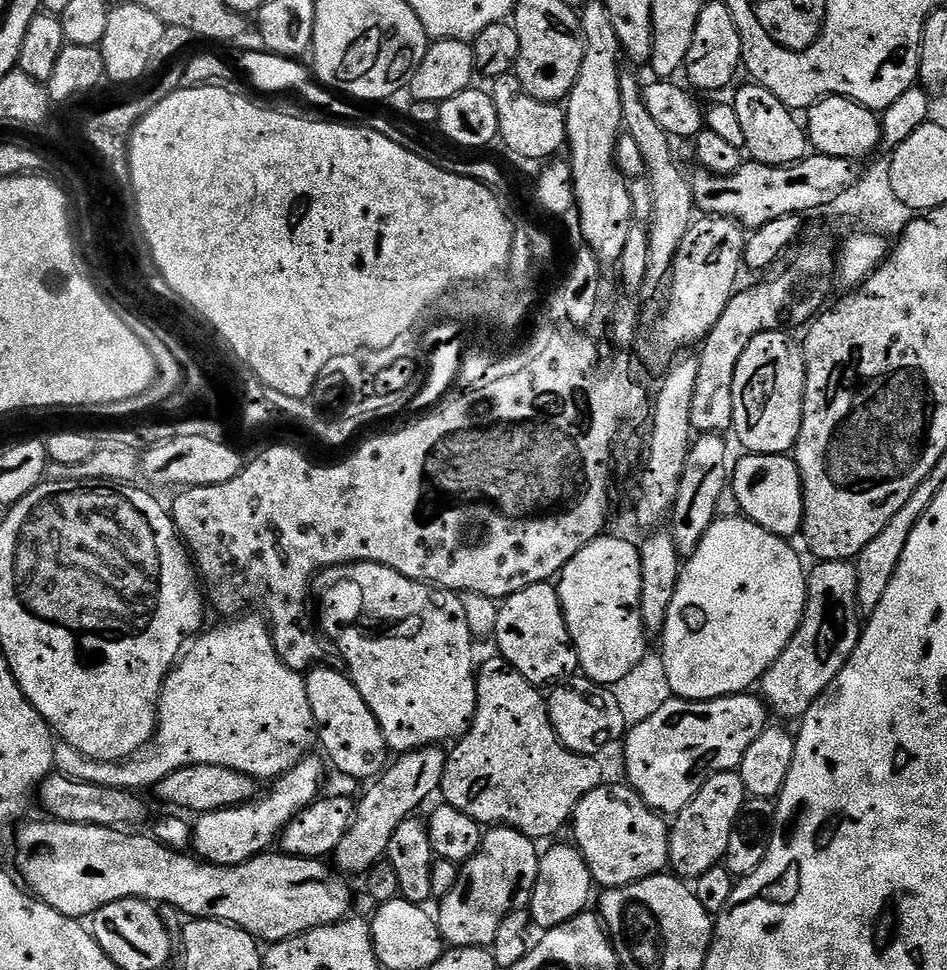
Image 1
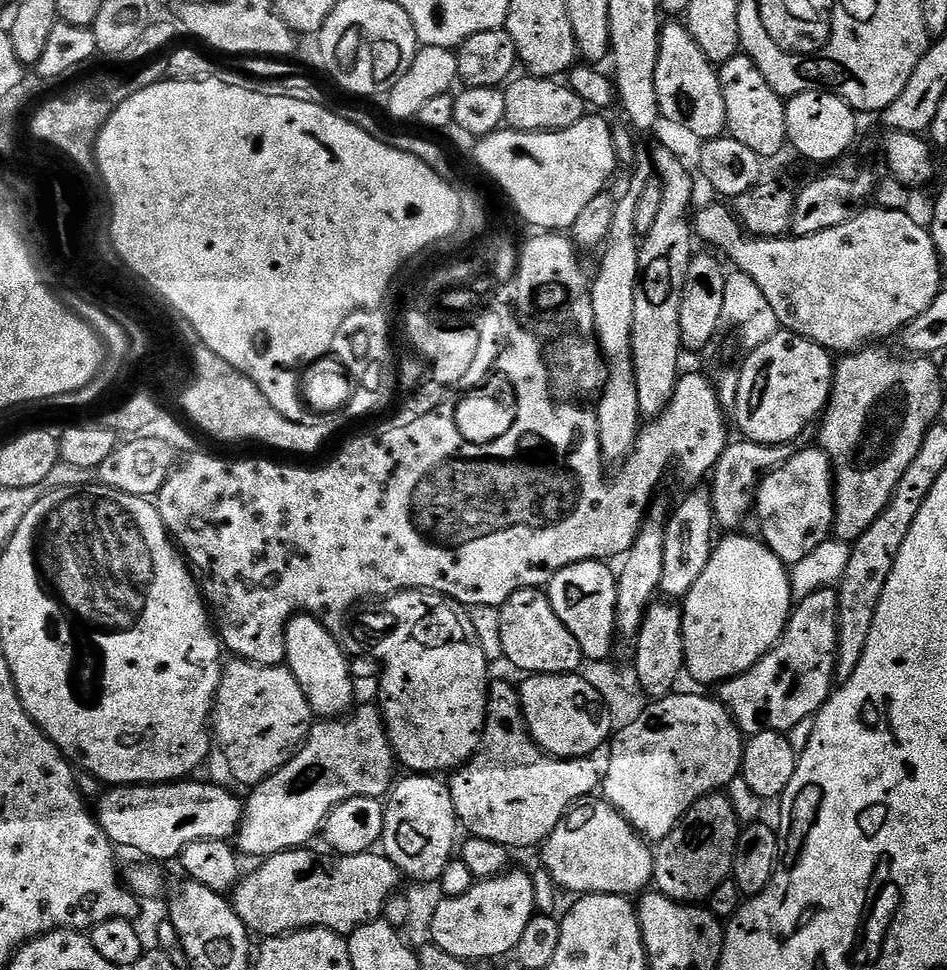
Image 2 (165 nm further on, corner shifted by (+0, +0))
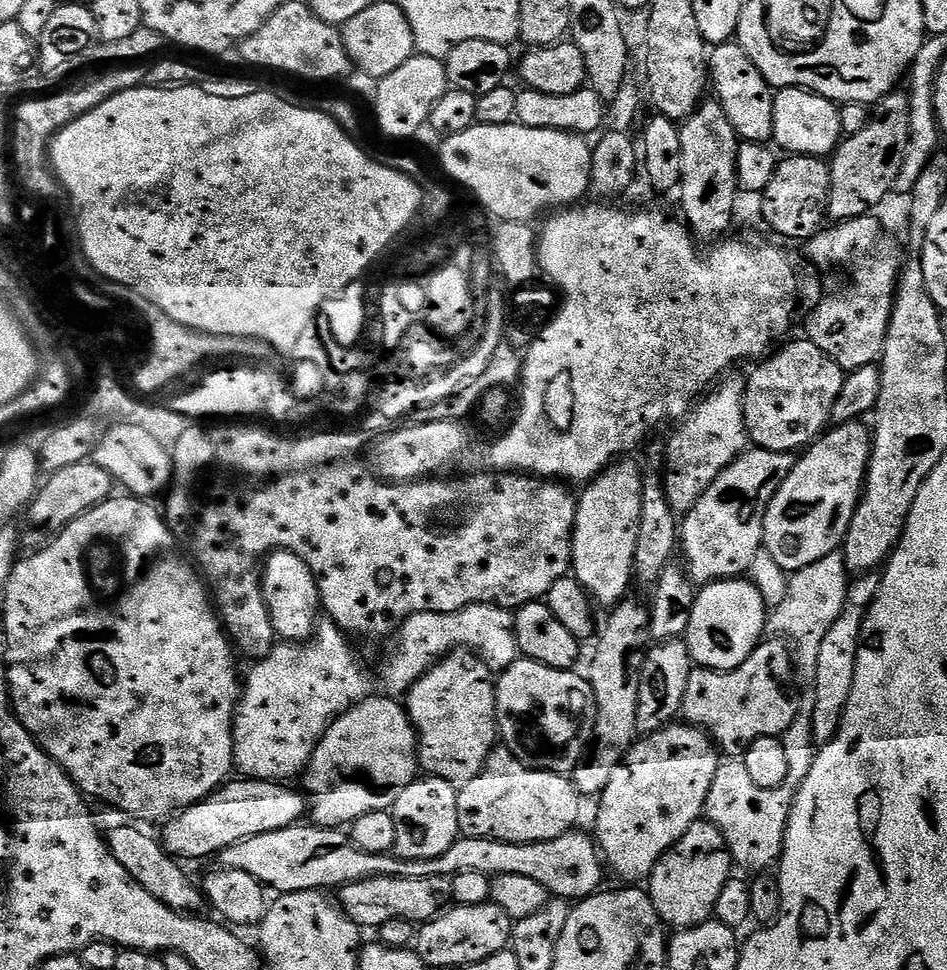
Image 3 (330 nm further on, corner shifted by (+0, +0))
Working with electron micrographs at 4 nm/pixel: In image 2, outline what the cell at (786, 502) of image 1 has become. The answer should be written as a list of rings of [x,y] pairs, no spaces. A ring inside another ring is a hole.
[[[818,446],[793,451],[790,462],[767,473],[754,497],[754,512],[760,521],[760,536],[786,566],[802,562],[810,550],[829,539],[836,518],[832,463]]]

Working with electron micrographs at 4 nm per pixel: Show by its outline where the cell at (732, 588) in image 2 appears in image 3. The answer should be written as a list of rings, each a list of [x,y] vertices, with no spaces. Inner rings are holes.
[[[748,578],[719,580],[705,584],[696,593],[694,610],[690,614],[690,626],[686,633],[688,652],[699,667],[712,668],[715,672],[729,672],[758,647],[766,636],[770,615],[764,596],[748,581]]]

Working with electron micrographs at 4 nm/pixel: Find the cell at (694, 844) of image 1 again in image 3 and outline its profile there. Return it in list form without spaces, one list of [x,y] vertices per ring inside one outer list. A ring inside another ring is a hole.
[[[701,818],[682,834],[676,847],[656,863],[646,881],[646,891],[654,910],[669,929],[693,928],[713,919],[718,894],[722,894],[722,886],[733,879],[732,868],[734,861],[722,834],[707,819]]]

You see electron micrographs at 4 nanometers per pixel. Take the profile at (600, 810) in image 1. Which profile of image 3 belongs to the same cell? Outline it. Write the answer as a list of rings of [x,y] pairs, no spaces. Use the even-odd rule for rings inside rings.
[[[293,826],[274,830],[266,834],[258,834],[254,838],[246,838],[234,846],[218,853],[219,867],[230,870],[246,870],[246,874],[254,874],[258,882],[264,885],[265,889],[276,894],[285,892],[315,892],[317,890],[339,890],[345,884],[353,884],[359,880],[365,880],[371,876],[397,876],[398,878],[422,878],[428,876],[456,876],[459,872],[477,872],[486,874],[490,878],[501,876],[502,874],[522,874],[522,878],[534,878],[534,882],[539,882],[544,889],[553,897],[567,900],[569,902],[579,902],[596,895],[601,891],[606,873],[606,864],[602,859],[602,853],[593,837],[588,836],[581,830],[573,830],[562,834],[553,840],[546,842],[534,842],[533,844],[511,844],[501,840],[483,840],[482,838],[470,838],[465,836],[454,842],[446,854],[438,858],[429,860],[401,860],[395,854],[370,854],[366,850],[356,847],[351,842],[340,844],[337,829],[318,828],[315,826]]]

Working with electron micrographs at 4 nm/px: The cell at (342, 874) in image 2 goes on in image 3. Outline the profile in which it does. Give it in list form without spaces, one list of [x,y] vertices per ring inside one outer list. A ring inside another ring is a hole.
[[[371,876],[353,884],[345,884],[338,892],[338,903],[348,917],[361,929],[379,930],[394,918],[406,918],[413,922],[435,920],[453,903],[452,882],[447,876],[422,878],[398,878],[397,876]]]

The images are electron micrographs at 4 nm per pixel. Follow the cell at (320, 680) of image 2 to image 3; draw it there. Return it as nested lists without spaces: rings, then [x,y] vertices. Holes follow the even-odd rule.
[[[274,552],[264,561],[264,571],[260,582],[260,592],[264,595],[264,604],[270,614],[270,622],[277,637],[284,642],[303,642],[312,639],[316,625],[322,616],[322,601],[318,582],[293,552]]]

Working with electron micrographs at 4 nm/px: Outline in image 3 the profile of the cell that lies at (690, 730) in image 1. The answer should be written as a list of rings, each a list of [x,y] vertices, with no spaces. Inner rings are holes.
[[[673,722],[667,728],[660,728],[658,731],[645,735],[643,738],[637,739],[636,743],[624,756],[623,762],[616,767],[614,774],[610,774],[610,782],[606,782],[606,790],[600,793],[598,803],[600,809],[596,812],[596,832],[594,831],[594,839],[602,853],[603,859],[606,861],[607,867],[612,868],[621,876],[624,882],[644,882],[652,875],[654,866],[663,858],[667,852],[672,851],[676,847],[677,842],[682,838],[682,834],[686,834],[686,830],[690,830],[690,826],[694,826],[697,820],[704,816],[704,807],[706,806],[706,798],[710,794],[710,786],[714,786],[714,774],[718,774],[722,763],[721,753],[718,751],[712,739],[710,739],[701,728],[693,728],[687,722]]]

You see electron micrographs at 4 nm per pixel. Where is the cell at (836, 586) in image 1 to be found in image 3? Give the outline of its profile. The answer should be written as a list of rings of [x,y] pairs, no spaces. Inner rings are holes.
[[[780,638],[765,639],[752,651],[750,658],[742,662],[742,666],[729,672],[715,672],[712,668],[693,667],[690,682],[686,682],[686,694],[682,698],[680,707],[683,719],[693,728],[701,728],[725,757],[735,757],[738,750],[747,748],[758,738],[783,737],[784,731],[795,722],[796,704],[792,701],[791,690],[788,689],[792,684],[792,676],[794,677],[792,650]]]

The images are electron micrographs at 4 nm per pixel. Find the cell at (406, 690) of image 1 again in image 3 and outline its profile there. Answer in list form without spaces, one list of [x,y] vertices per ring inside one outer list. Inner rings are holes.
[[[471,650],[449,652],[439,662],[433,664],[432,669],[425,676],[417,678],[408,689],[406,711],[416,728],[418,764],[427,775],[463,786],[484,771],[488,755],[498,744],[496,686],[492,669],[475,652]]]

